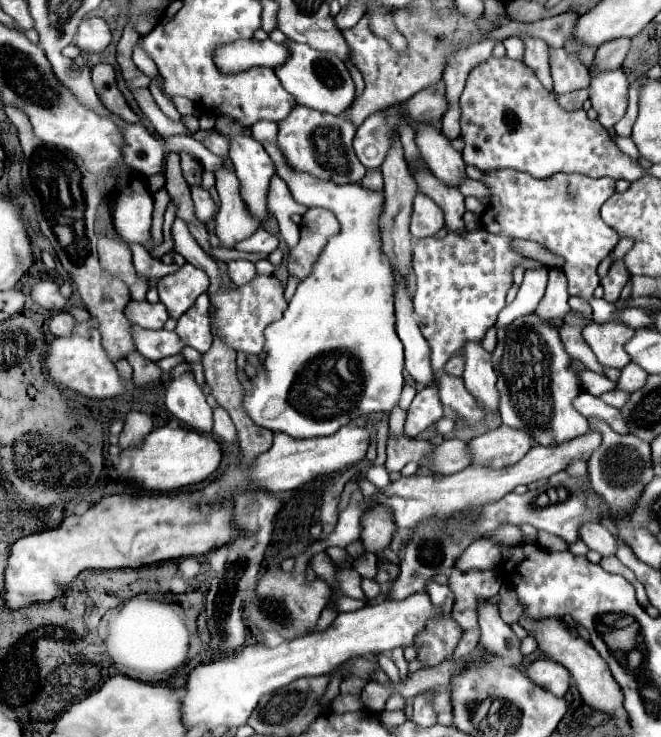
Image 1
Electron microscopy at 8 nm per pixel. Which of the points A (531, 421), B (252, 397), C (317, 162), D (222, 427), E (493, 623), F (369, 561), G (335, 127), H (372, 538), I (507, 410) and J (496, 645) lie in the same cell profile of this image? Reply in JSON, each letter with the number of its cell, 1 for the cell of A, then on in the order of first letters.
{"A":1,"B":2,"C":3,"D":4,"E":5,"F":6,"G":3,"H":7,"I":1,"J":5}

